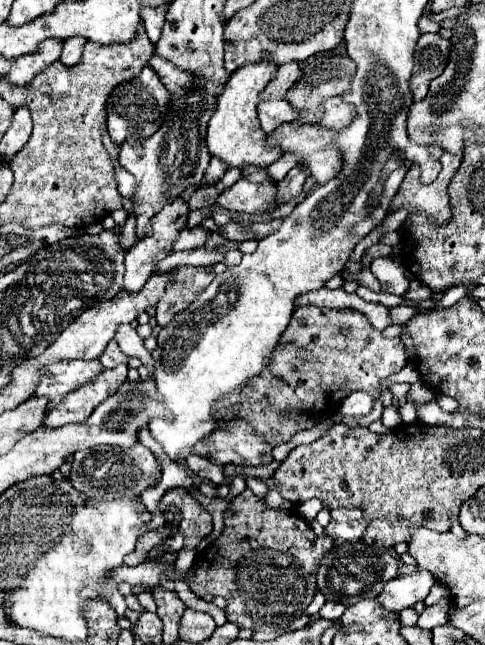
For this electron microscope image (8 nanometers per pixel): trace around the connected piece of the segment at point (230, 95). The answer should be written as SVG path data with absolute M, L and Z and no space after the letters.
M263 55L261 63L249 63L241 69L237 69L227 85L225 91L217 97L217 111L213 113L209 121L209 133L207 133L207 147L209 153L223 159L229 167L245 167L245 165L271 165L282 156L279 147L272 147L266 141L265 131L259 127L257 117L257 105L259 105L259 93L267 87L269 79L273 79L277 71L277 65L269 55Z

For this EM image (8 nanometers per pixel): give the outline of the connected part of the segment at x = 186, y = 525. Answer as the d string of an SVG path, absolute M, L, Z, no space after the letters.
M171 489L159 501L159 511L169 511L175 507L181 513L179 533L185 537L183 549L197 549L203 537L213 531L211 515L197 503L197 499L187 489Z

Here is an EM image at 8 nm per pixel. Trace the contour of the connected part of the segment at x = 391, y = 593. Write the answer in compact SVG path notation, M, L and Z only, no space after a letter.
M417 571L413 575L401 575L385 583L383 591L375 597L381 607L393 613L401 613L407 607L413 607L417 601L423 601L431 587L435 585L435 577L429 571Z

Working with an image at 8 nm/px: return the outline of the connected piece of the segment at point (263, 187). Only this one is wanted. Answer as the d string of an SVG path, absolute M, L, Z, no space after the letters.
M239 179L233 187L225 189L219 199L217 205L227 209L227 211L239 211L245 213L255 213L255 215L263 215L263 213L271 213L273 205L275 205L275 185L273 183L251 183L247 179Z

